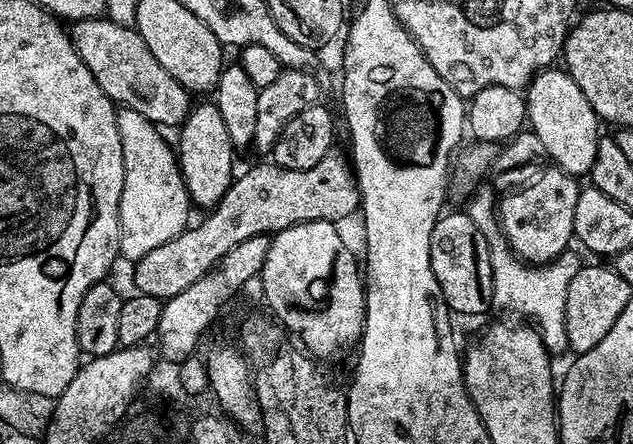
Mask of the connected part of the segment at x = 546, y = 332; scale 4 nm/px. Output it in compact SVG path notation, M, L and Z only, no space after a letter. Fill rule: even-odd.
M477 186L475 190L471 192L470 198L472 198L472 200L469 201L468 207L466 206L466 214L468 214L468 216L470 217L470 221L474 221L474 225L478 225L478 229L482 233L482 237L486 237L486 241L488 242L488 252L490 253L490 269L492 270L492 307L495 308L495 310L498 309L500 311L513 311L514 314L521 315L521 317L524 318L521 320L531 321L534 324L536 330L539 331L540 339L542 340L542 342L544 342L544 347L545 349L547 349L548 352L550 352L553 356L560 355L562 353L565 354L565 352L568 351L568 342L566 341L566 289L570 289L570 281L574 281L574 273L578 273L580 271L582 260L580 260L579 257L575 255L575 250L572 249L563 251L562 254L558 256L558 258L552 259L548 263L541 263L539 265L529 265L517 259L516 254L512 252L512 247L506 241L506 237L500 231L500 225L498 222L498 211L497 208L494 206L494 199L492 203L492 195L494 196L494 191L491 186Z

